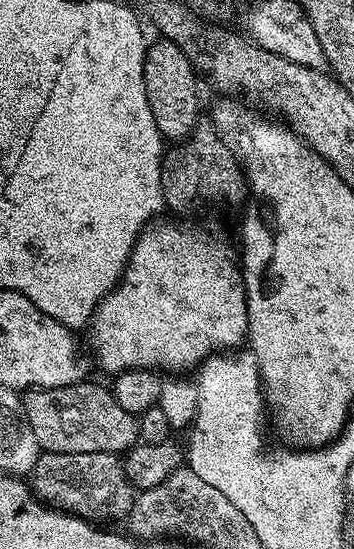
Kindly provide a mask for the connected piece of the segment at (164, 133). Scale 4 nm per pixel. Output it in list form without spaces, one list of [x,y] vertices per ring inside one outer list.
[[[158,37],[156,41],[148,43],[145,66],[141,68],[141,80],[147,88],[147,104],[151,104],[151,116],[155,116],[155,124],[162,139],[169,141],[170,138],[170,143],[180,144],[199,125],[197,117],[201,114],[201,94],[197,91],[198,71],[185,47],[175,45],[168,38]]]

